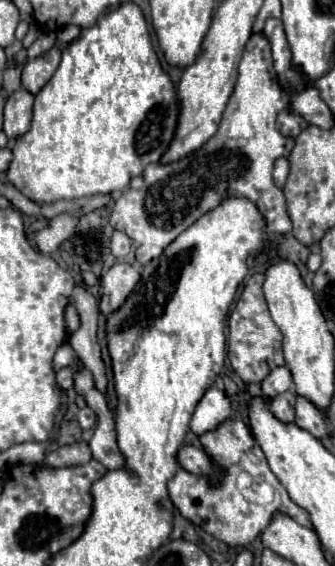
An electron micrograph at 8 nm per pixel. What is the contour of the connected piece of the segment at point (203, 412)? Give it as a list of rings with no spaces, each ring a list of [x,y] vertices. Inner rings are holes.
[[[210,387],[200,399],[192,415],[190,429],[196,435],[204,435],[208,431],[214,431],[220,423],[224,423],[230,417],[230,413],[232,409],[230,409],[230,399],[226,397],[226,393],[216,387]]]

